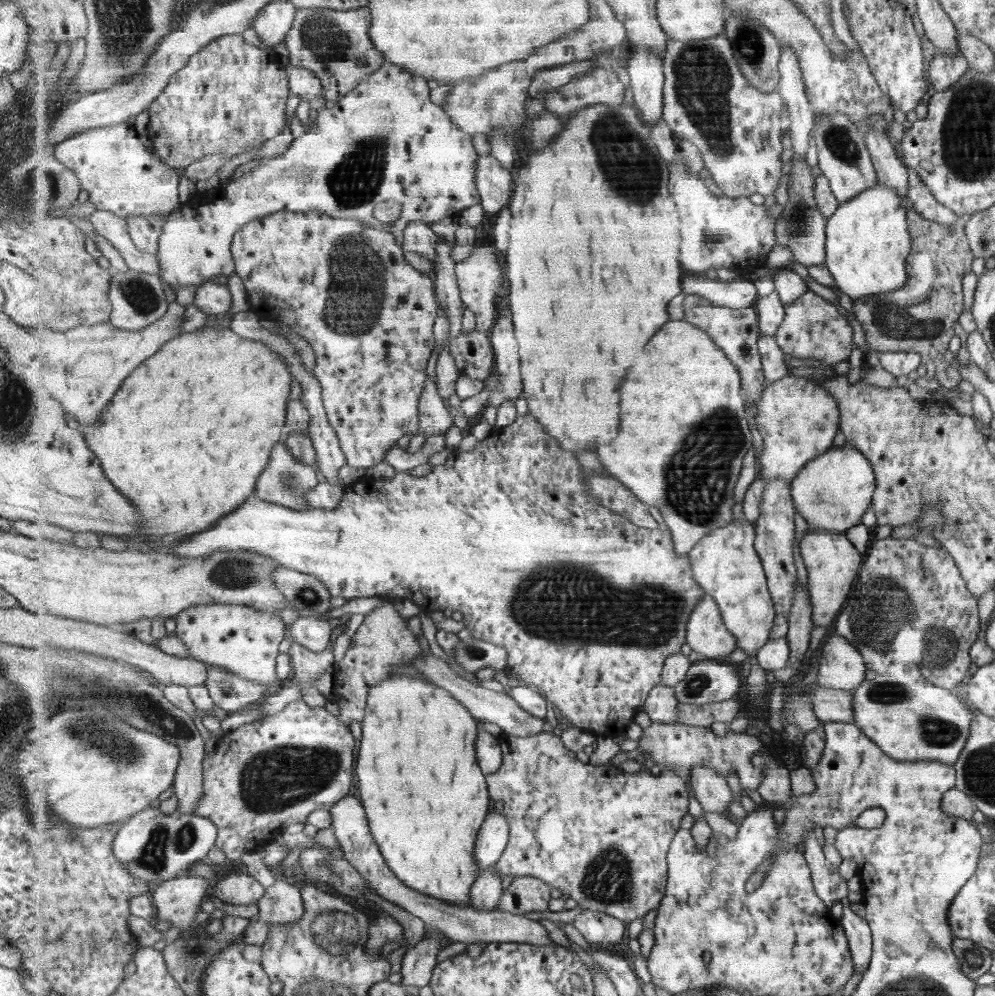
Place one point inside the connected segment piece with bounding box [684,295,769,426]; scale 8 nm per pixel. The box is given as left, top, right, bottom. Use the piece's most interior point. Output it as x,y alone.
737,331

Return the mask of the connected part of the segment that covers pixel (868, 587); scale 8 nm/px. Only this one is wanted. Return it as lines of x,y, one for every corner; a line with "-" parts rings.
890,536
874,540
865,555
864,563
862,566
862,570
860,571
860,576
858,577
858,581
854,584
854,590
851,592
850,597
846,601
846,604
842,610
842,612
837,617
837,622
835,624
835,633
839,633
841,636
849,639
849,642
863,654
863,657
866,662
866,667
878,673
885,672
885,660
883,660
883,642
885,640
891,640
893,638
893,626
895,626
895,630
897,630
897,626
903,626
903,624
907,624
909,620
913,620
913,618
917,618
915,616
915,606
917,606
917,616
921,618
927,618
927,616
933,616
933,626
937,626
937,628
949,628
949,630
955,630
955,638
965,638
967,640
967,646
961,646
961,648
970,648
975,643
975,636
977,636
977,632
979,632
979,620
977,620
977,598
973,598
970,592
966,590
965,580
961,577
961,572
958,570
957,564
954,562
953,554
949,554
949,552
945,548
936,547
927,547
919,542
913,541
913,539
903,540
902,538
891,538

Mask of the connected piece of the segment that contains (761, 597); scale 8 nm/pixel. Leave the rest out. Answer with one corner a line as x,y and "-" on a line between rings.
747,520
733,521
702,538
689,554
694,578
706,595
718,603
727,629
738,638
739,649
743,649
748,657
757,657
759,650
770,642
777,614
766,570
756,549
756,538
754,523

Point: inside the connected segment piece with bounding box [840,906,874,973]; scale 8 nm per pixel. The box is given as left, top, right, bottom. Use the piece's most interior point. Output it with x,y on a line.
858,930

